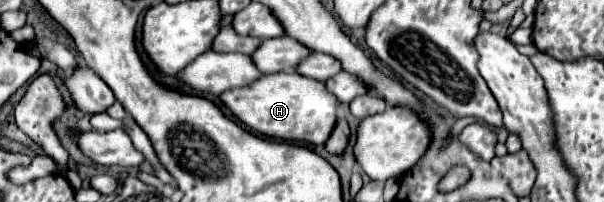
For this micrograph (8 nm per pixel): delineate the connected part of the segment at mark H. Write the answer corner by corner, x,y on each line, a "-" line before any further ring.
299,73
263,75
249,87
225,91
223,95
219,95
219,99
247,127
275,139
325,145
337,123
339,101
335,99
335,95
331,95
331,91
323,87
323,81
307,79

